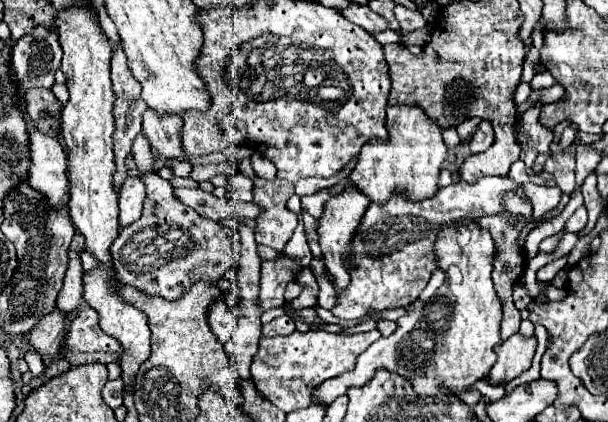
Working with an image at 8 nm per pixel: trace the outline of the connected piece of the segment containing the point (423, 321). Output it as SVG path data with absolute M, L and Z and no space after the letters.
M464 218L462 222L456 220L442 226L434 244L434 254L438 268L446 274L444 284L436 290L436 294L428 300L414 300L408 304L406 314L396 320L392 336L376 340L366 352L362 352L354 370L342 374L342 378L324 382L318 388L316 398L330 404L340 394L346 394L350 386L362 386L368 382L378 368L402 374L412 382L420 396L440 396L442 400L448 398L442 388L458 394L466 392L474 382L486 378L486 372L490 372L496 362L494 348L502 342L502 304L498 302L490 278L494 240L486 228L478 226L478 220Z

